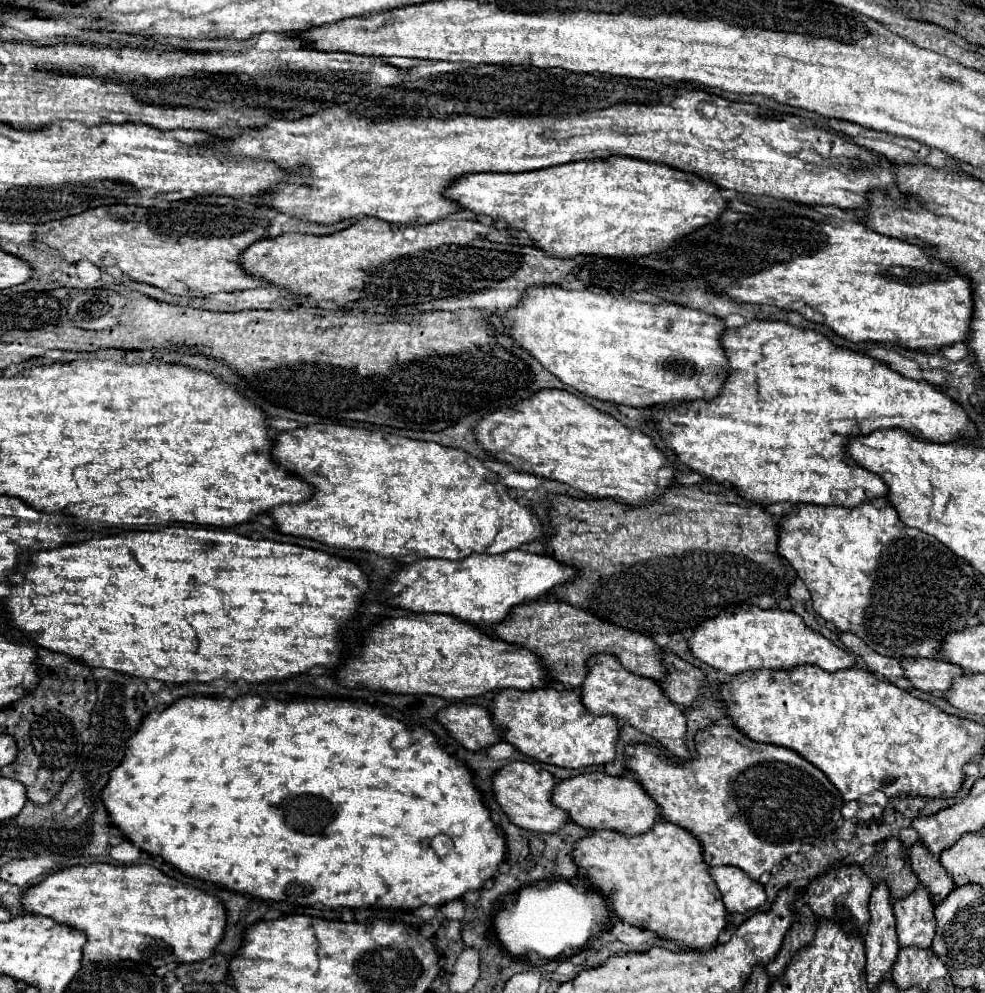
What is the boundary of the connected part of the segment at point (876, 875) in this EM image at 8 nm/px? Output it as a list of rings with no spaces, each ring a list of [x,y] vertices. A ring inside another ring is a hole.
[[[899,839],[875,843],[875,853],[861,865],[861,869],[873,885],[885,883],[889,887],[891,903],[911,895],[919,883],[909,867],[907,853],[903,851]]]

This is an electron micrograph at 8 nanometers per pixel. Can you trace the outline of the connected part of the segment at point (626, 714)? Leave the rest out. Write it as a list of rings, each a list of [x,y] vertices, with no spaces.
[[[599,654],[599,657],[591,659],[589,673],[587,673],[587,679],[585,679],[583,691],[581,691],[581,699],[591,713],[615,715],[619,719],[625,719],[635,729],[655,737],[673,755],[677,755],[681,759],[689,759],[685,709],[675,705],[665,695],[665,691],[661,689],[661,685],[657,681],[627,671],[618,662],[617,657],[610,654]]]

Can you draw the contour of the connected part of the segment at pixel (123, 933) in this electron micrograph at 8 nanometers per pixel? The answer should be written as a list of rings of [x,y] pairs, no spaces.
[[[89,863],[59,869],[43,879],[39,885],[31,887],[23,895],[23,907],[29,913],[47,915],[63,925],[83,929],[87,933],[87,943],[83,947],[83,959],[89,961],[145,961],[153,967],[165,963],[197,963],[209,959],[223,939],[227,911],[221,899],[185,885],[151,865],[109,865],[109,863]]]

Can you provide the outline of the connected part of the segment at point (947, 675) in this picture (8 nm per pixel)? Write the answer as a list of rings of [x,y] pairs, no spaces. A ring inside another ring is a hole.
[[[905,657],[905,659],[901,659],[901,665],[905,669],[905,677],[921,691],[945,693],[953,685],[955,677],[965,675],[963,669],[947,663],[945,659]]]

